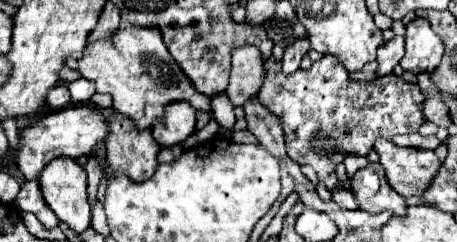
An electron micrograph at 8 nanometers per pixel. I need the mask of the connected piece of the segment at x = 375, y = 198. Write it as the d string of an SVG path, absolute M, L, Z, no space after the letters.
M371 163L367 169L357 171L357 179L351 179L359 209L367 213L381 213L393 211L395 215L407 213L407 203L385 179L385 171L379 163Z

